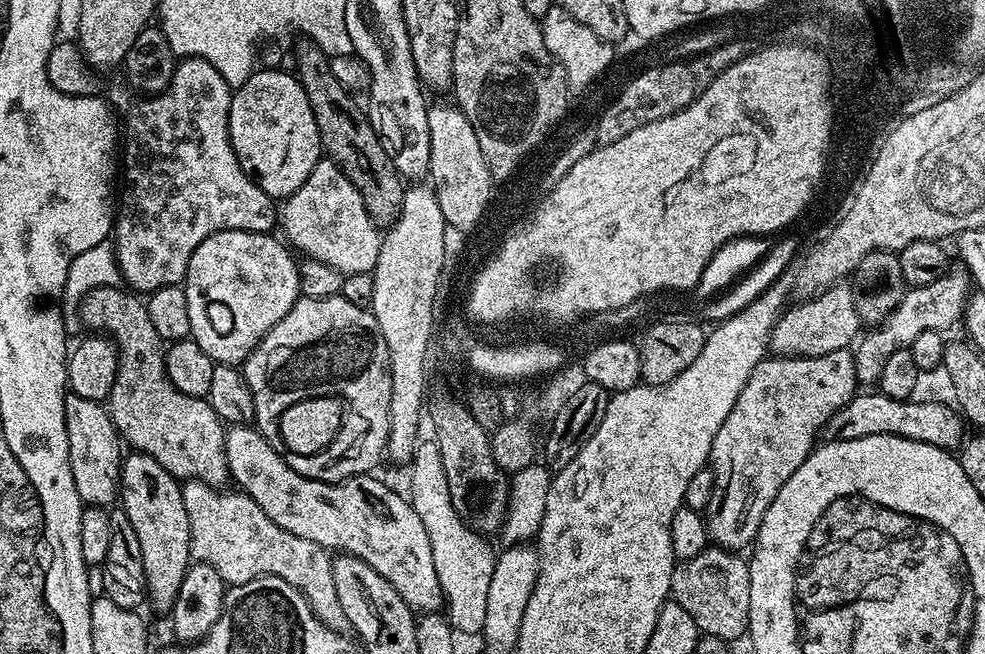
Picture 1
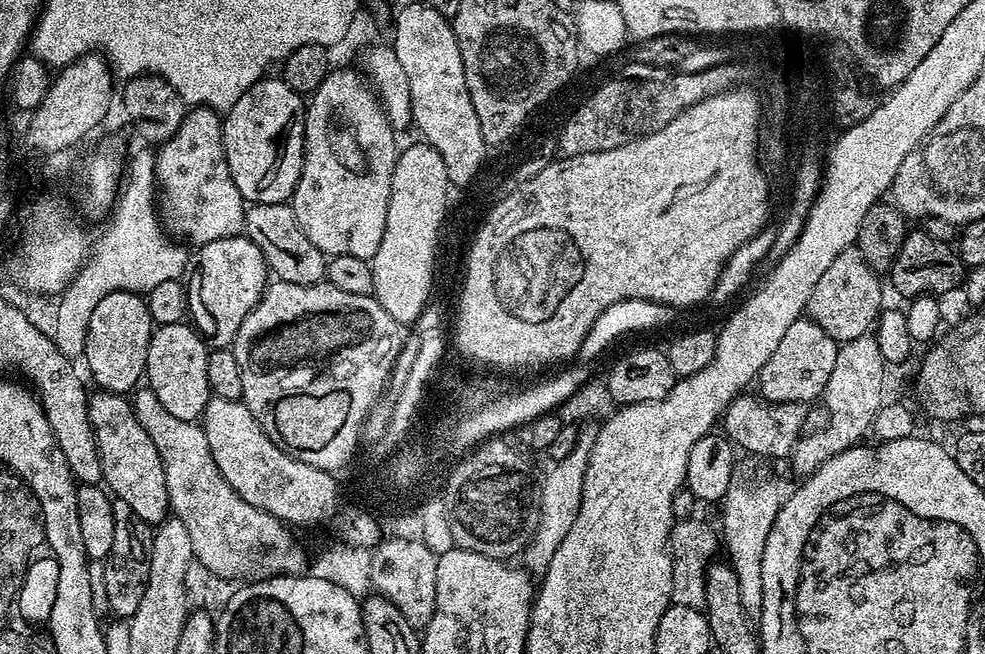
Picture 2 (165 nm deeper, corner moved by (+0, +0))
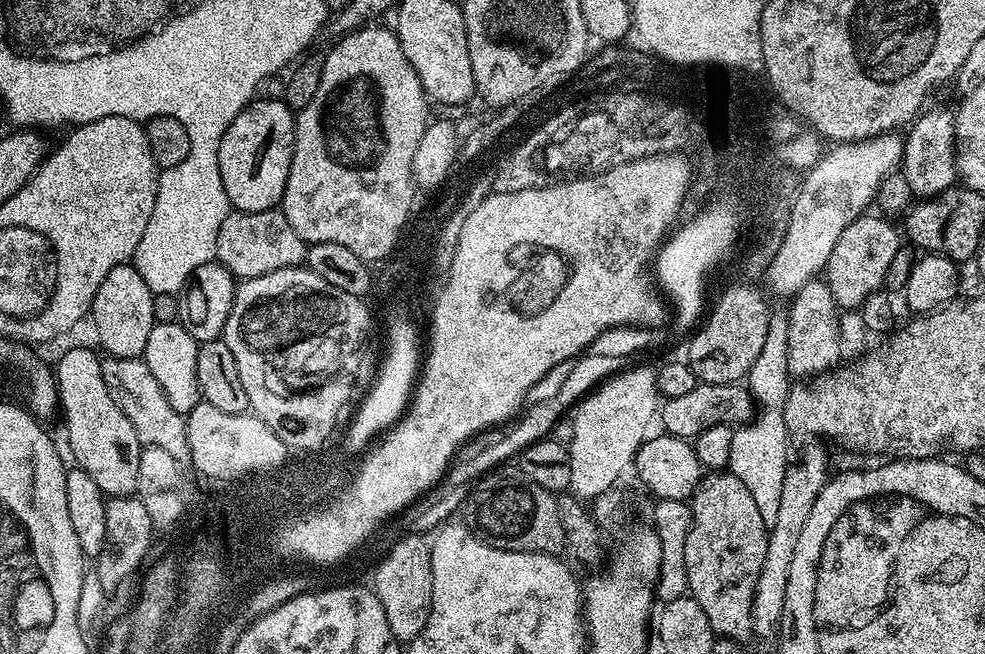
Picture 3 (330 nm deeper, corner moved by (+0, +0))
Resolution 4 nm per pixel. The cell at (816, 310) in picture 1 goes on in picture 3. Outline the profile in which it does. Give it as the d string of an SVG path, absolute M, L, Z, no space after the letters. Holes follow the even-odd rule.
M865 214L859 216L846 230L842 230L842 238L834 242L834 254L830 254L830 262L826 269L826 279L830 286L830 294L834 296L837 308L856 310L870 298L870 294L881 291L885 287L886 270L890 270L890 262L894 254L902 247L902 236L891 219L883 215Z

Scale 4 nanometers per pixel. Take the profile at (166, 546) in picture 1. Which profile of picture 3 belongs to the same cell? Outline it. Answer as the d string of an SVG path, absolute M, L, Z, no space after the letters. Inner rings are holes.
M68 348L54 364L54 375L58 394L60 395L59 411L64 412L64 432L68 435L68 448L72 451L75 467L86 470L94 482L103 490L105 497L131 496L138 486L138 458L142 447L130 418L118 410L118 402L110 398L110 392L103 381L101 357L96 357L88 348Z

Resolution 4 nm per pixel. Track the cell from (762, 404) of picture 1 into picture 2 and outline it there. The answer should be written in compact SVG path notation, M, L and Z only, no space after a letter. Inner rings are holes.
M801 318L786 330L782 342L766 358L766 366L762 366L758 377L759 395L772 401L773 404L782 402L812 402L812 399L823 397L824 387L833 373L834 360L839 352L838 342L815 324L810 318Z

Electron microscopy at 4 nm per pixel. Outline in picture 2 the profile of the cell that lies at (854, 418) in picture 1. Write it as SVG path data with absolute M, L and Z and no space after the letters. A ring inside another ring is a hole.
M741 394L730 402L722 417L722 432L732 441L737 449L745 448L756 456L784 456L791 457L794 446L805 435L808 424L807 403L782 402L773 404L759 394Z

